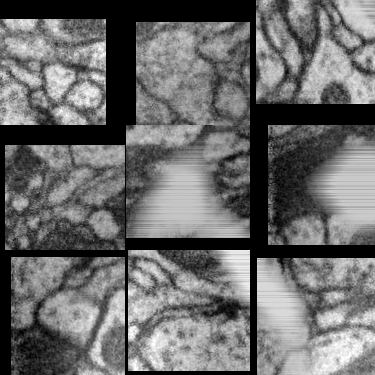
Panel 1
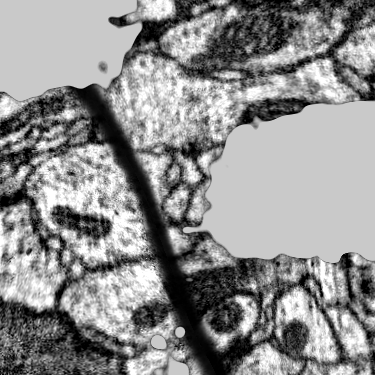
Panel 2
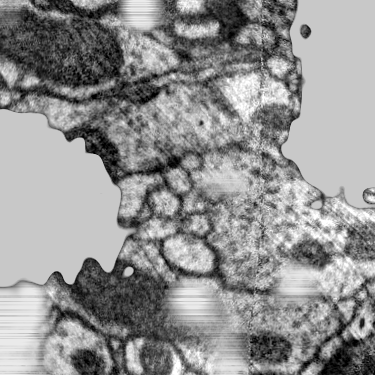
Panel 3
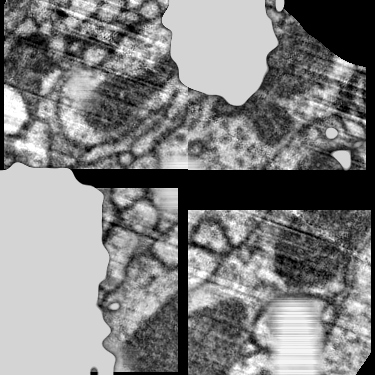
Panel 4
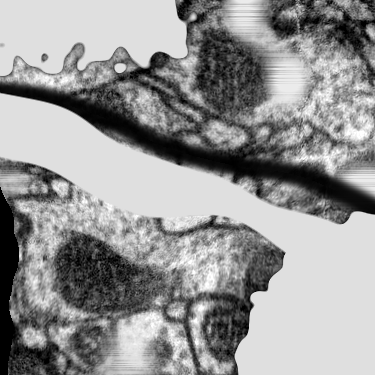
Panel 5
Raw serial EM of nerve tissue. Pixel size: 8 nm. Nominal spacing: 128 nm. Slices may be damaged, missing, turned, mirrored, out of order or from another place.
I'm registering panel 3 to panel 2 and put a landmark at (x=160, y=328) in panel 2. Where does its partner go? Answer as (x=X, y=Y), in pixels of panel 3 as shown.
(x=265, y=361)

